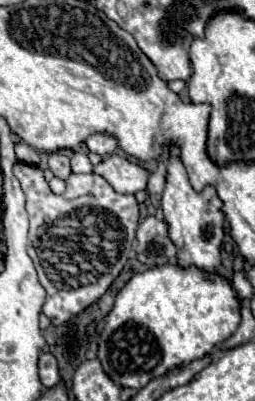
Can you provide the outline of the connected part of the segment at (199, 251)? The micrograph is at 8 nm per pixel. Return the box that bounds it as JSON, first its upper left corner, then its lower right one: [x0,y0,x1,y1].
[161,147,225,273]

